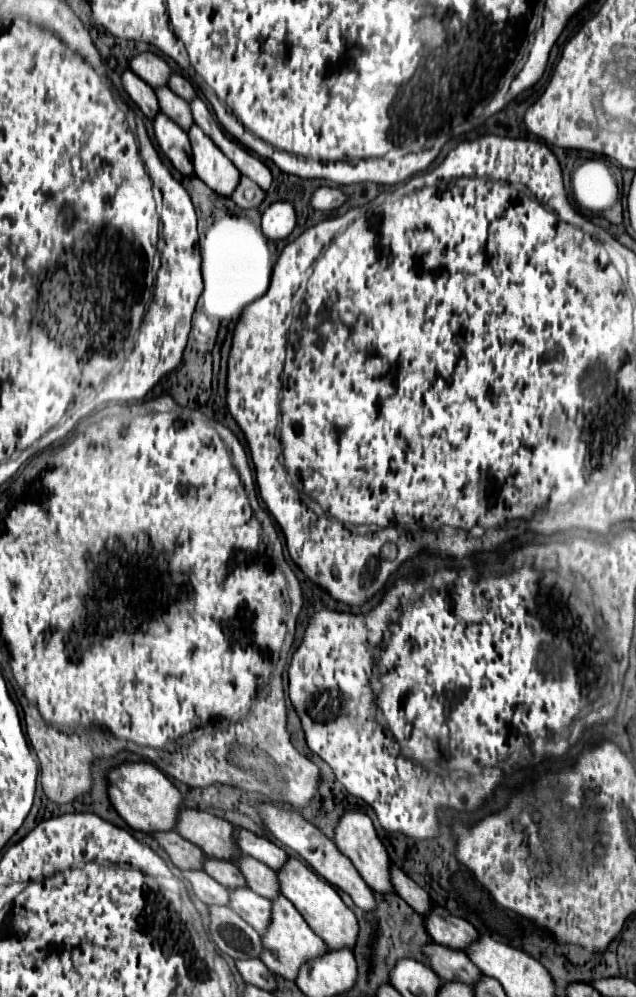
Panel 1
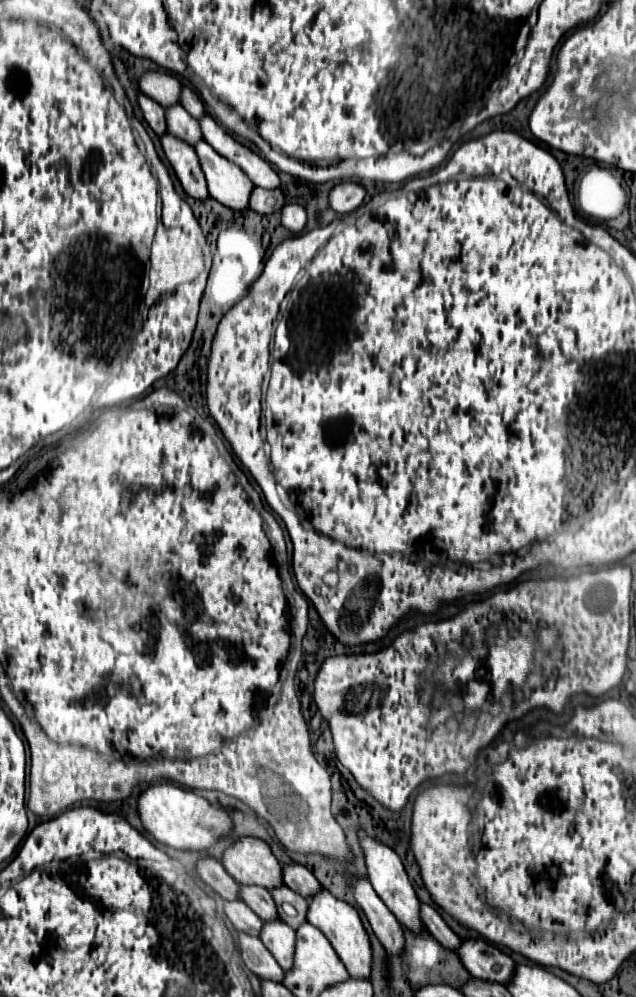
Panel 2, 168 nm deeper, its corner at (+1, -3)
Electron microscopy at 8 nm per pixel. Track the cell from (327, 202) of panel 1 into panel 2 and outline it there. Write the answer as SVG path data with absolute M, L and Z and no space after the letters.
M345 181L333 187L329 195L329 203L337 213L351 213L365 199L365 187L353 181Z

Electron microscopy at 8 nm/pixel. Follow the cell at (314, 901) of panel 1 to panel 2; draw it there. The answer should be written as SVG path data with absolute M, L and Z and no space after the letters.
M323 889L323 893L311 897L311 901L309 901L309 923L315 925L317 929L321 929L323 935L331 941L333 949L337 951L339 959L345 963L351 977L365 977L367 981L371 979L371 963L373 963L371 941L361 923L359 913L353 905L335 899L327 889Z

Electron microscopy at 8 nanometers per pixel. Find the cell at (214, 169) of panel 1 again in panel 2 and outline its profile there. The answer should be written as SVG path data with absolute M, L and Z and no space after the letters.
M199 141L195 147L201 167L207 177L207 187L213 199L223 203L229 209L243 211L249 207L249 191L253 191L253 183L245 173L233 165L231 161L225 161L213 147L207 145L207 141Z

